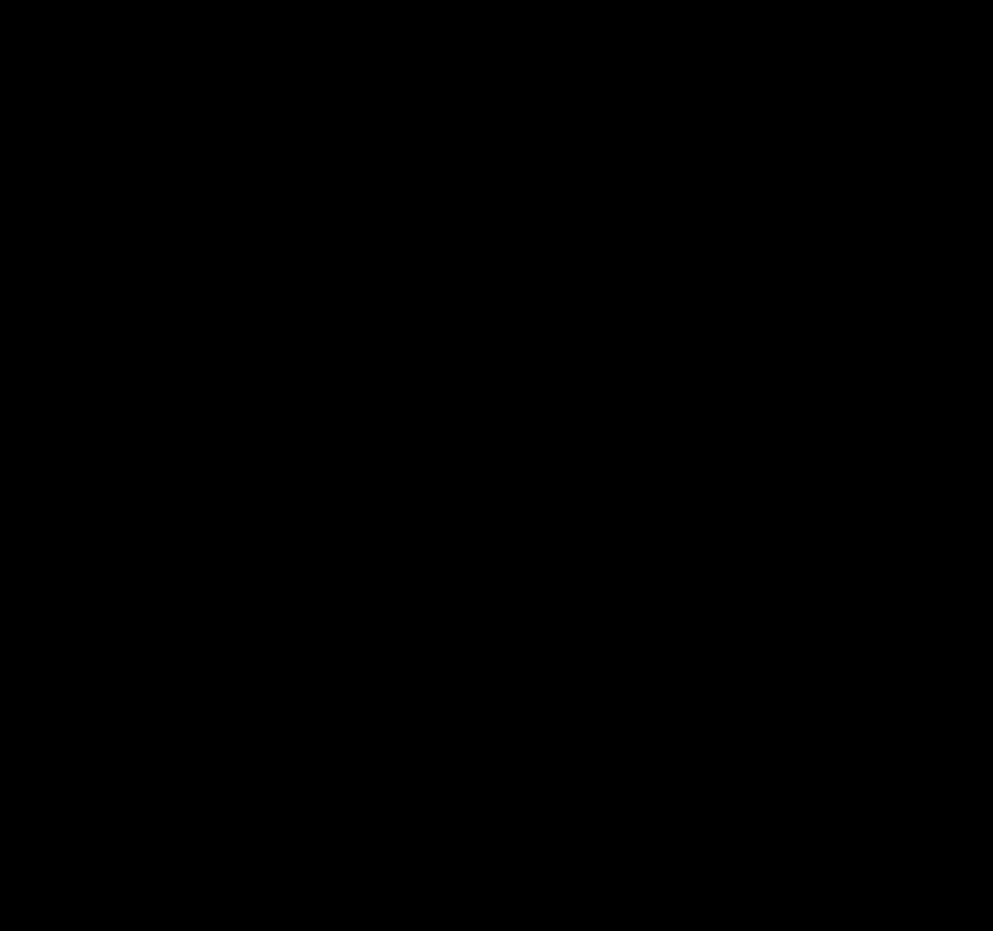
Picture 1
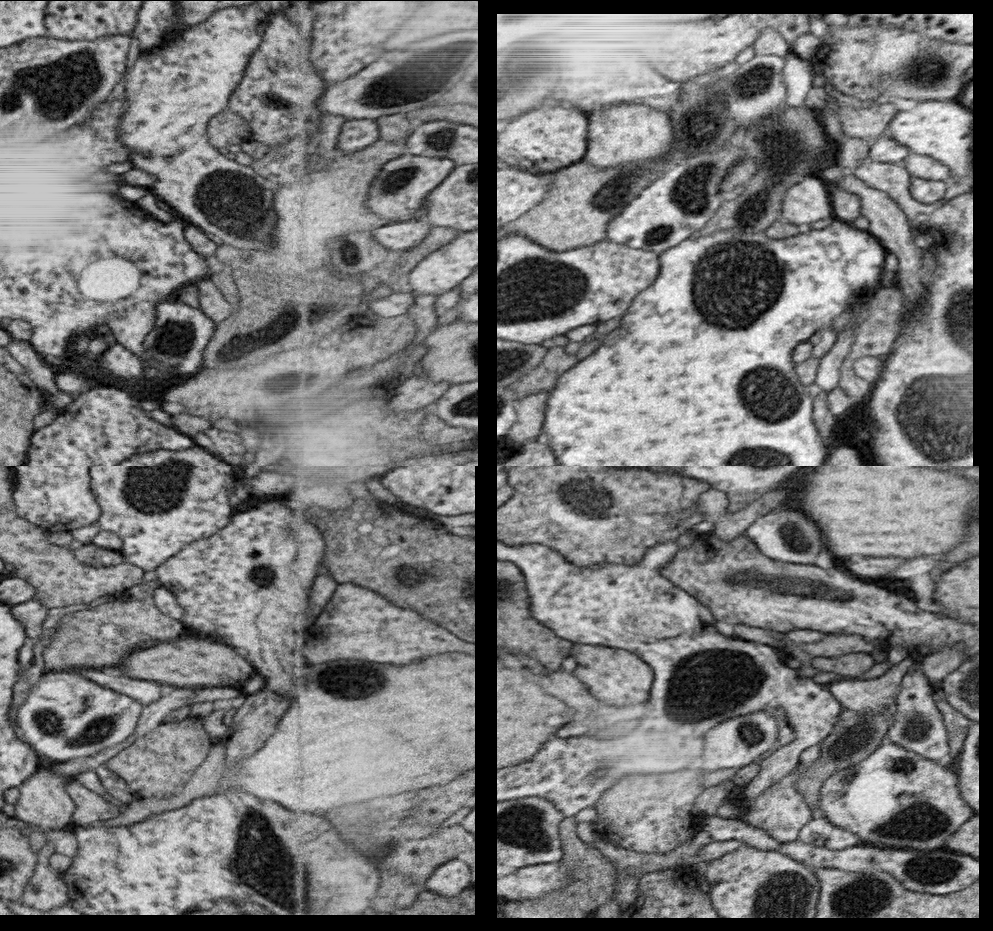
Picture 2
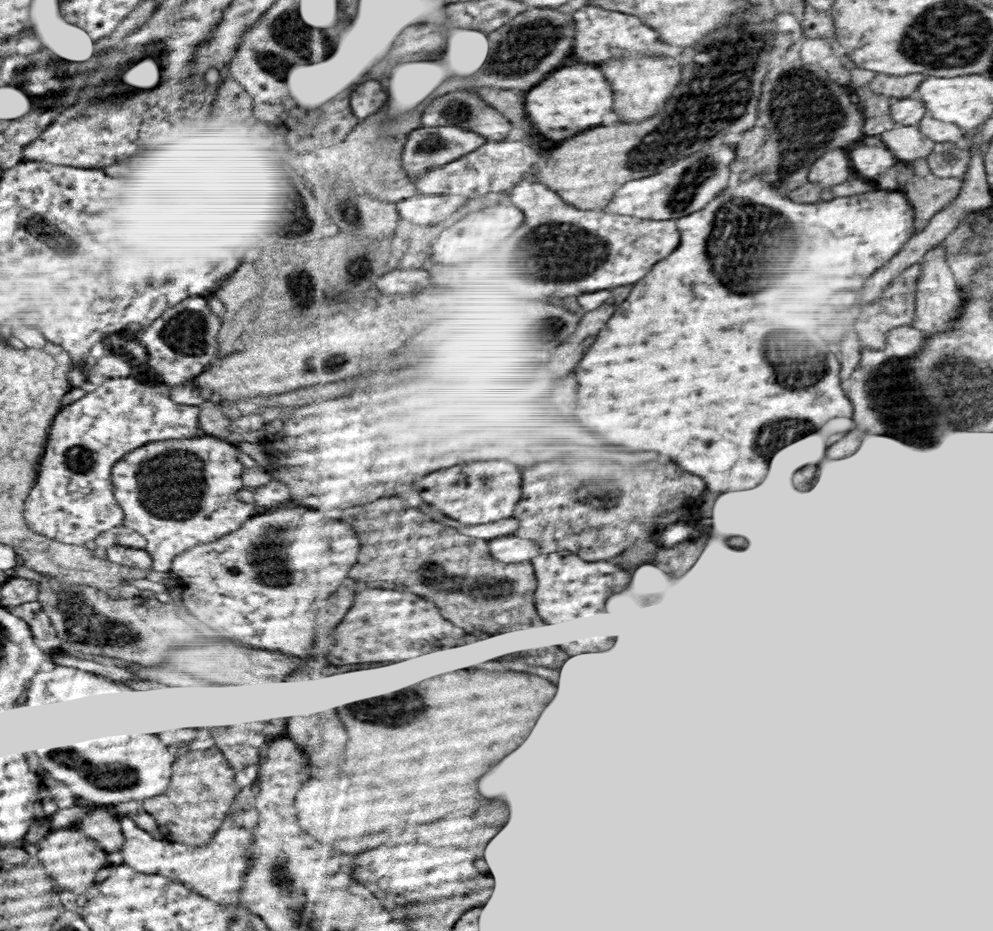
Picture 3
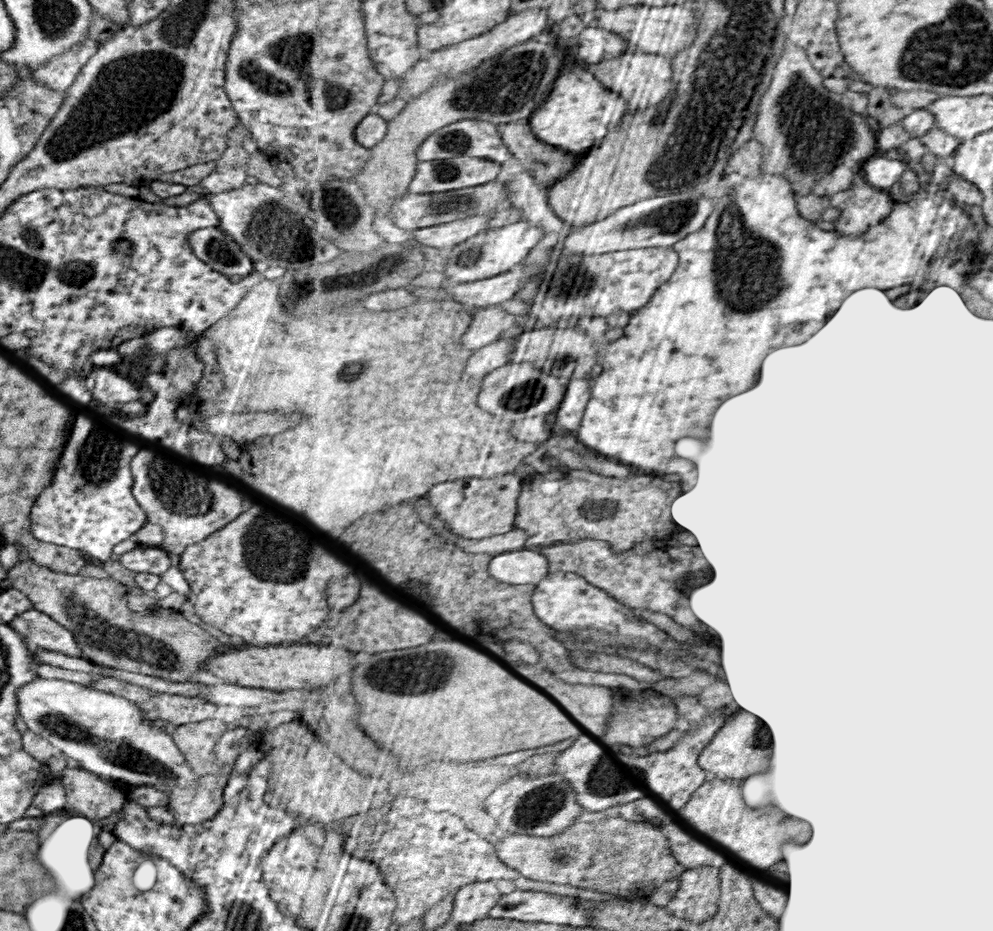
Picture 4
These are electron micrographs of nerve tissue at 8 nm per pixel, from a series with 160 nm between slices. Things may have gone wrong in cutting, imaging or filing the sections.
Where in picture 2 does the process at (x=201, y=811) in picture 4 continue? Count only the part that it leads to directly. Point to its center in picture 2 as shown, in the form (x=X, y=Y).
(x=158, y=765)

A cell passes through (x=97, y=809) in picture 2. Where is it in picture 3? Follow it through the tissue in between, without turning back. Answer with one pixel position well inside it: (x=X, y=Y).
(x=102, y=826)

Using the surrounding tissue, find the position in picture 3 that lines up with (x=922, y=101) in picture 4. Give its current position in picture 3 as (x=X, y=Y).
(x=920, y=81)

